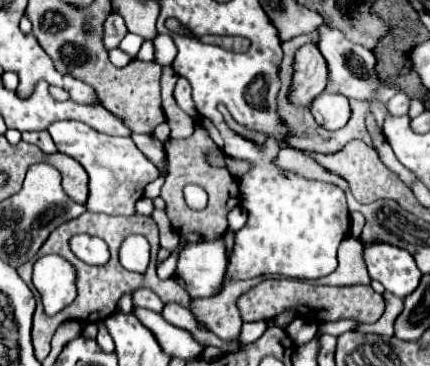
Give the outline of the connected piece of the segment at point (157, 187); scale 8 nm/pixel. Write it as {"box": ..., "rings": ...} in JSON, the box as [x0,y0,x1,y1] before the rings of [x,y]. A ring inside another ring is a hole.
{"box":[144,161,168,199],"rings":[[[164,161],[164,169],[165,172],[164,175],[160,175],[157,179],[152,181],[152,183],[149,183],[145,189],[144,189],[144,196],[148,197],[150,199],[154,199],[154,197],[158,197],[161,192],[162,185],[165,182],[165,178],[167,176],[168,172],[168,163]]]}

